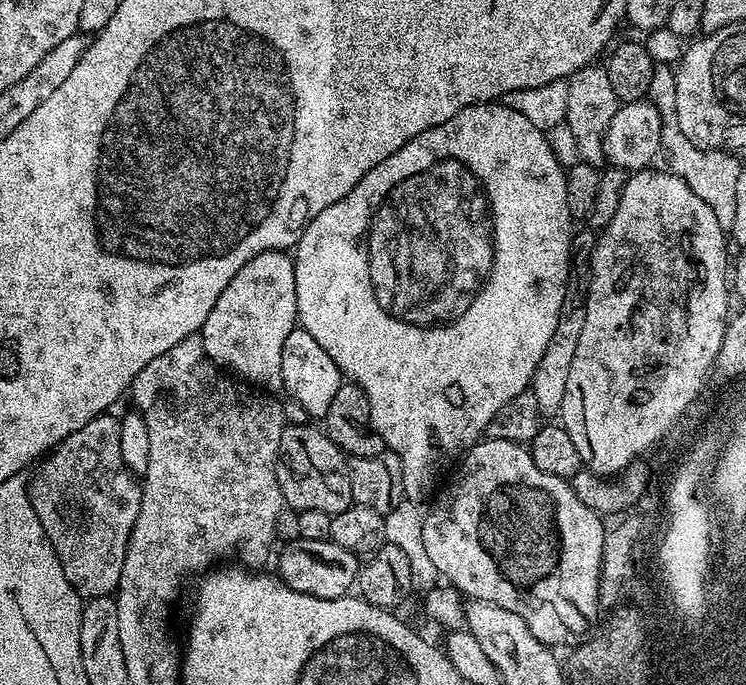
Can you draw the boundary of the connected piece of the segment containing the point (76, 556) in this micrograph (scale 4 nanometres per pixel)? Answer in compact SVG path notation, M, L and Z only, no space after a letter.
M105 414L94 418L90 422L86 422L86 426L82 426L82 430L74 430L74 434L70 434L70 438L66 438L63 442L56 445L51 452L47 453L39 461L35 472L36 477L33 480L29 479L27 481L30 506L34 506L34 514L38 514L38 518L42 521L42 530L46 530L50 542L54 546L54 550L58 554L58 562L62 562L62 570L66 574L66 578L76 587L76 591L80 593L81 597L112 596L120 581L122 566L124 565L124 555L128 549L128 539L132 533L132 527L140 513L140 490L142 487L141 481L128 469L128 464L122 462L119 419L115 415L112 417L112 414Z

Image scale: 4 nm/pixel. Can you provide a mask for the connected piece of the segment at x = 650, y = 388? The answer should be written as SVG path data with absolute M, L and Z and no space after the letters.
M667 170L633 171L629 175L626 186L622 190L622 202L618 202L618 210L614 218L599 233L596 245L592 248L592 265L586 268L586 295L584 297L586 318L582 322L582 334L579 335L578 346L574 349L574 362L567 375L566 394L563 395L558 420L570 434L570 442L574 442L574 450L578 450L581 461L587 471L595 476L615 477L644 458L644 455L679 422L684 411L695 402L708 380L708 375L716 368L716 359L722 346L724 331L728 329L730 311L728 312L728 296L730 300L730 252L724 241L726 232L718 226L714 211L706 202L702 202L682 177Z

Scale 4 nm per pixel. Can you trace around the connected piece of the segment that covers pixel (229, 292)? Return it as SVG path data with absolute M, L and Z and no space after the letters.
M287 251L263 252L250 258L230 278L230 286L218 294L218 302L214 302L214 310L210 310L210 318L206 318L198 334L206 354L217 366L233 368L241 381L249 380L257 384L252 385L257 389L276 394L284 387L282 346L286 346L286 338L297 324L295 259Z

